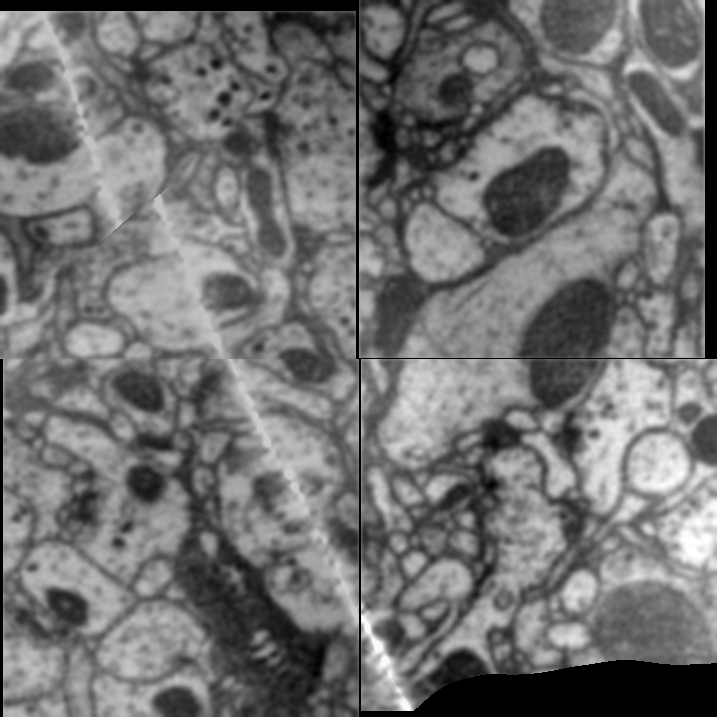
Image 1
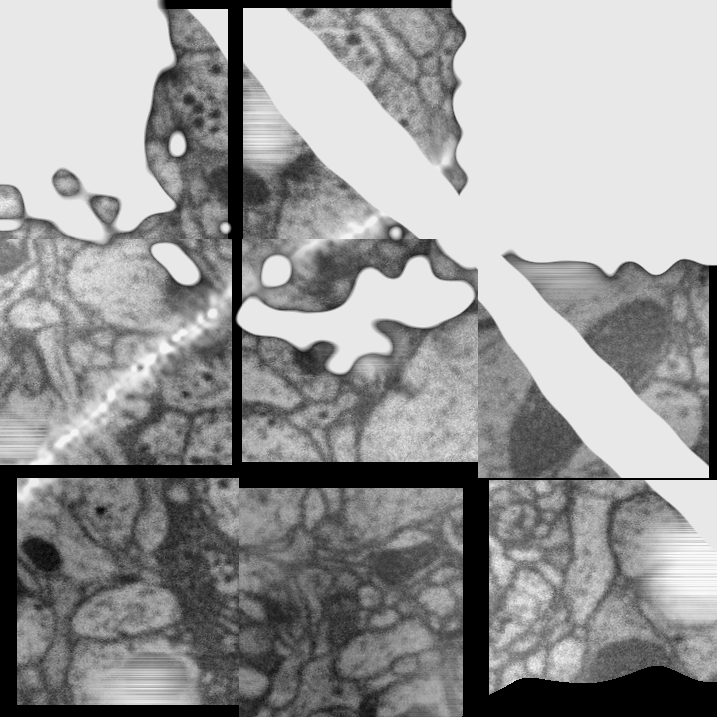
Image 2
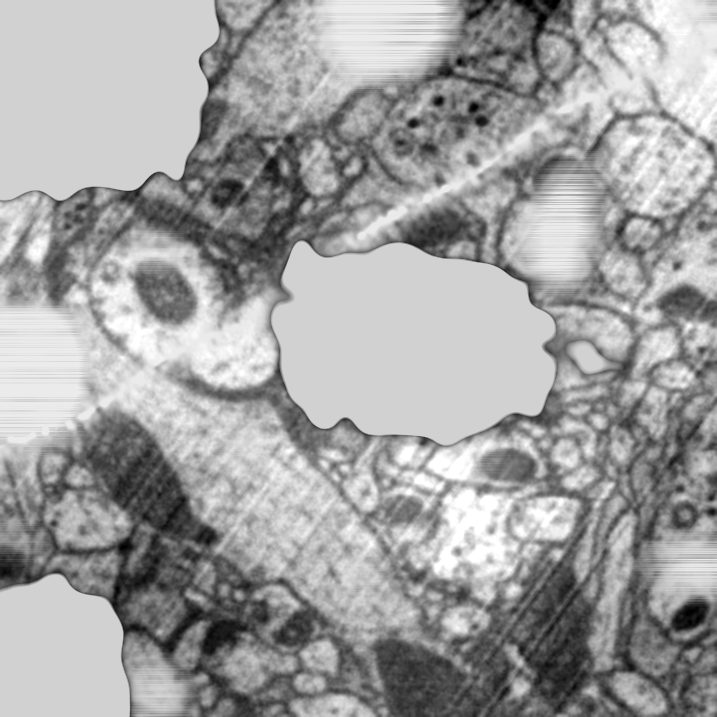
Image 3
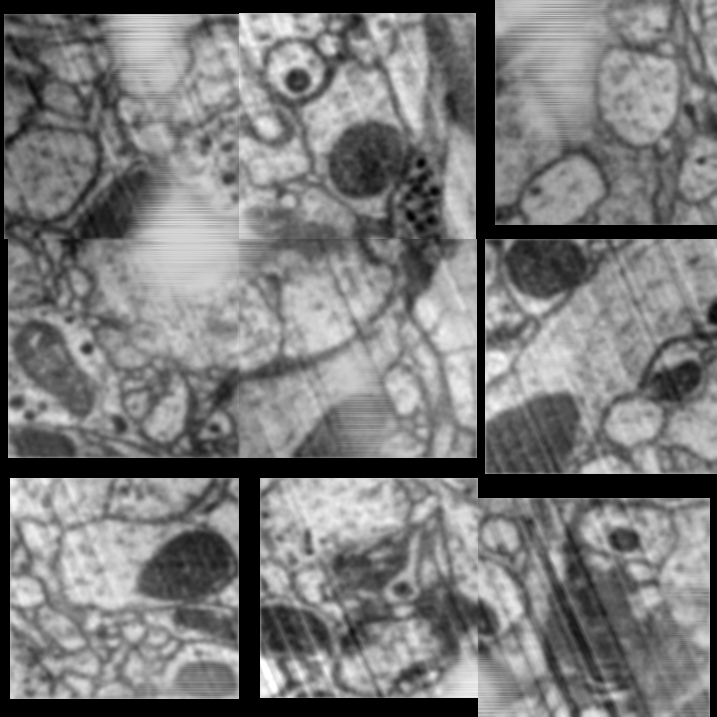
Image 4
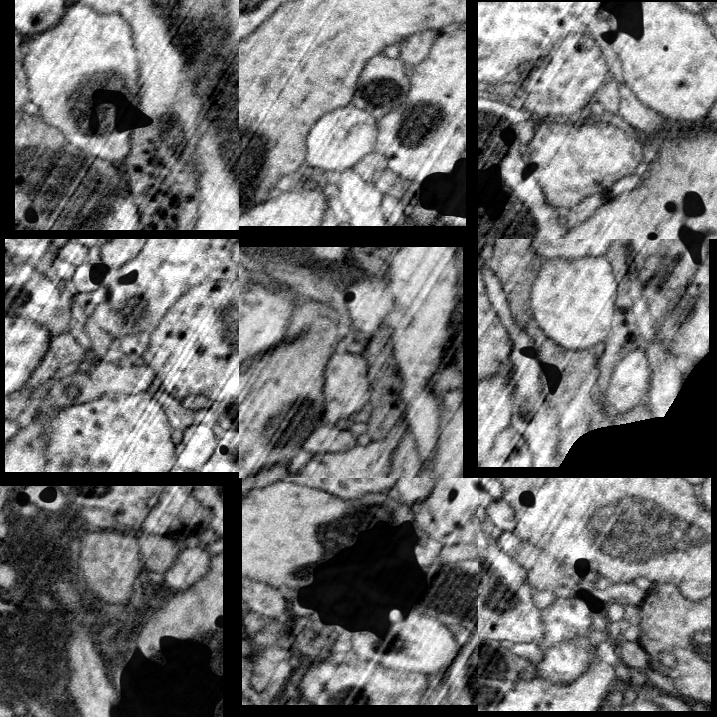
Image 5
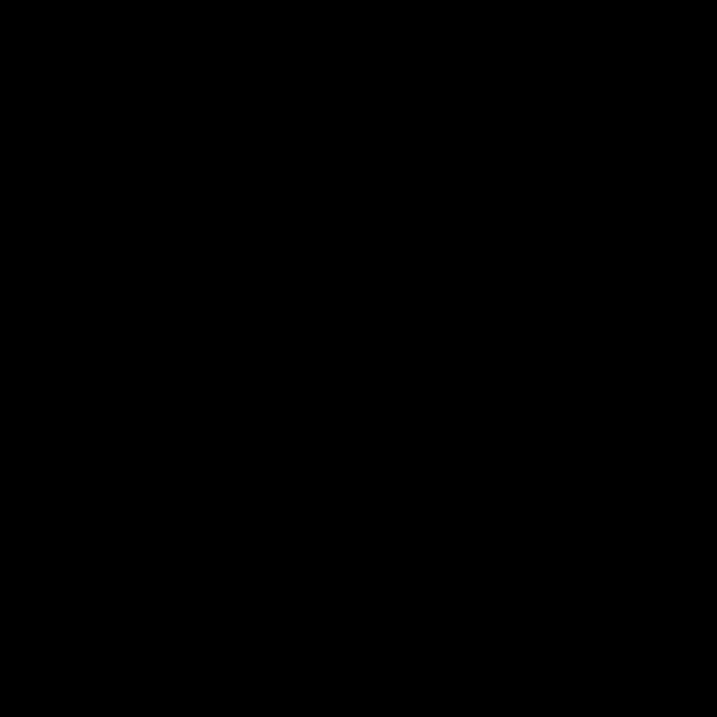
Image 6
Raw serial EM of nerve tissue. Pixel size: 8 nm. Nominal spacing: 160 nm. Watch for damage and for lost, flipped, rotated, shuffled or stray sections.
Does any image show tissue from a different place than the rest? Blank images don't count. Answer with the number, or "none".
none

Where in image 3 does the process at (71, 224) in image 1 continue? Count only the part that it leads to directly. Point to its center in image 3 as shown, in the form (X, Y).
(638, 234)

